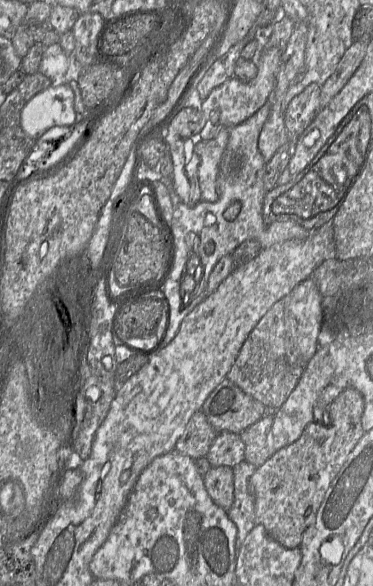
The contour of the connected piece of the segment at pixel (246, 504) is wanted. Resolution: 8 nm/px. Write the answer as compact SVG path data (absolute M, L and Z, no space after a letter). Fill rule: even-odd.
M244 460L232 469L234 474L234 501L227 514L238 530L236 540L238 555L242 542L257 524L255 497L250 486L250 478L257 467Z

